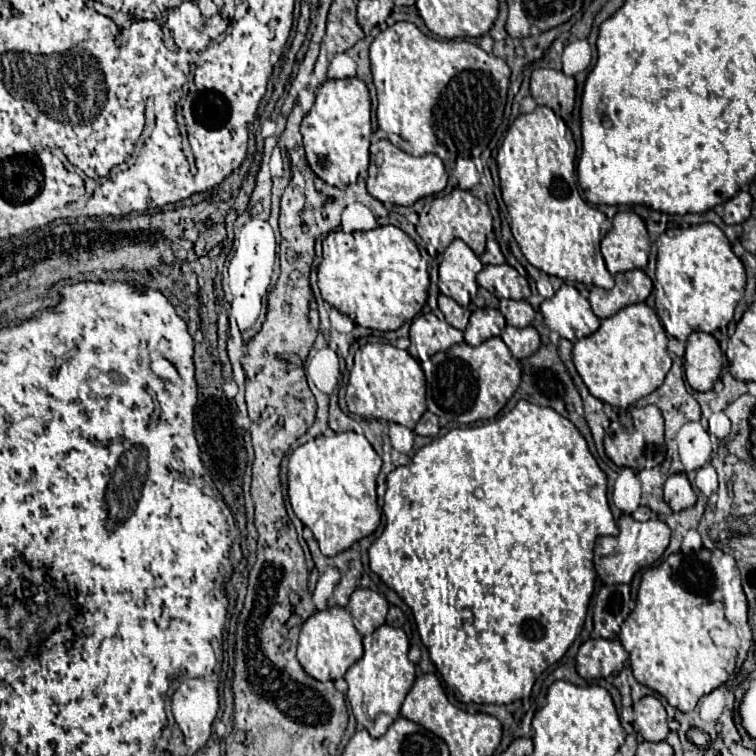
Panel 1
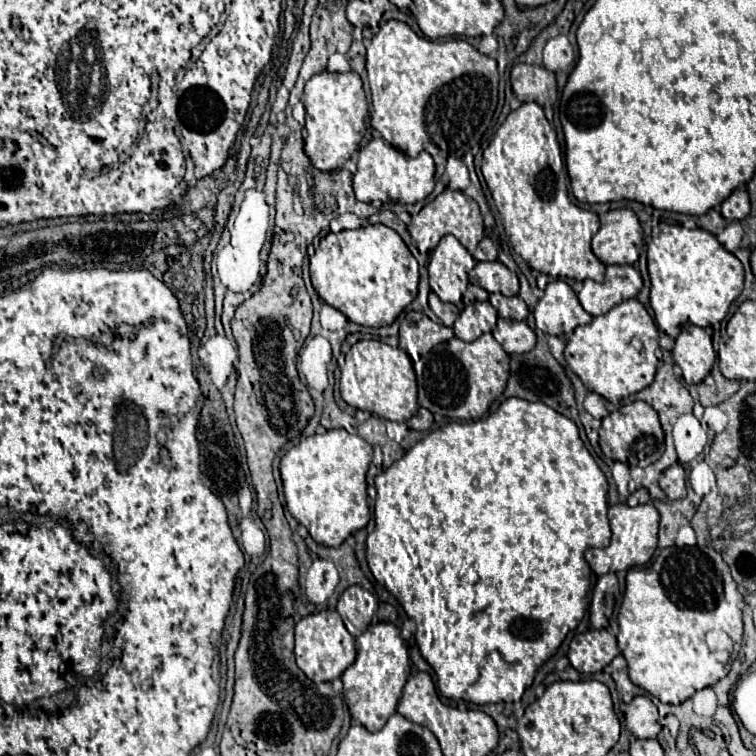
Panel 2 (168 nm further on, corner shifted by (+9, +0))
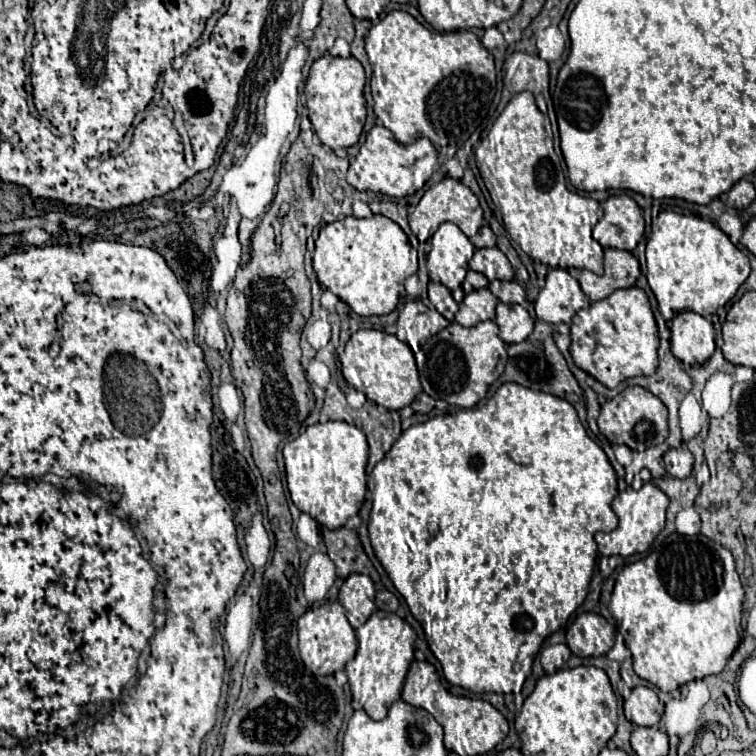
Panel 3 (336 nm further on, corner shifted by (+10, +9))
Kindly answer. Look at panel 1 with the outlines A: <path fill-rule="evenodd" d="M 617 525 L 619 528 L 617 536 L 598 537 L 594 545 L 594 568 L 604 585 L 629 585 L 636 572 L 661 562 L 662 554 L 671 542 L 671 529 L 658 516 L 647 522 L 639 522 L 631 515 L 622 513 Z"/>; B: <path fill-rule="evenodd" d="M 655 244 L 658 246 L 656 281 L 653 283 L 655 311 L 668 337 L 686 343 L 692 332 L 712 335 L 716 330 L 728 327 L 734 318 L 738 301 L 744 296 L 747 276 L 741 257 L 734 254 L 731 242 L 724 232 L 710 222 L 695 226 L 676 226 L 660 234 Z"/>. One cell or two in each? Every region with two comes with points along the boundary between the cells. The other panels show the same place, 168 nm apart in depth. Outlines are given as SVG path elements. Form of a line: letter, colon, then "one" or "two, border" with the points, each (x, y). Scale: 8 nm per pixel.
A: one
B: one

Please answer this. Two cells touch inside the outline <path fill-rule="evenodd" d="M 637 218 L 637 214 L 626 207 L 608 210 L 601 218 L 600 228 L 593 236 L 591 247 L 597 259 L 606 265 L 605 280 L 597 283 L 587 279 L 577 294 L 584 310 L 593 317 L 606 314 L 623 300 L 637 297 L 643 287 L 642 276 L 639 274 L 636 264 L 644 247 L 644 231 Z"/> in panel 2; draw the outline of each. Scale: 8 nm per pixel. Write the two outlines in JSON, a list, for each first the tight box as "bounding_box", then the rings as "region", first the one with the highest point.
[{"bounding_box":[591,207,644,266],"region":[[[626,207],[608,210],[602,216],[600,228],[591,242],[592,252],[601,263],[636,266],[644,247],[644,231],[637,218]]]},{"bounding_box":[577,265,643,316],"region":[[[634,265],[606,266],[605,280],[597,283],[591,279],[583,282],[577,297],[584,310],[591,316],[606,314],[623,300],[637,297],[643,287],[643,280]]]}]

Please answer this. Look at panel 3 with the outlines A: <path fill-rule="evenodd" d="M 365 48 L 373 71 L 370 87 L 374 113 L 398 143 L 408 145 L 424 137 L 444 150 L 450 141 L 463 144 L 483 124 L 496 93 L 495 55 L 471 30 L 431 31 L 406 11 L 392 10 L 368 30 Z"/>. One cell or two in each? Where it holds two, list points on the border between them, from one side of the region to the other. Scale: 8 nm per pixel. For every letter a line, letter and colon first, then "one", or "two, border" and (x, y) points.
A: one

